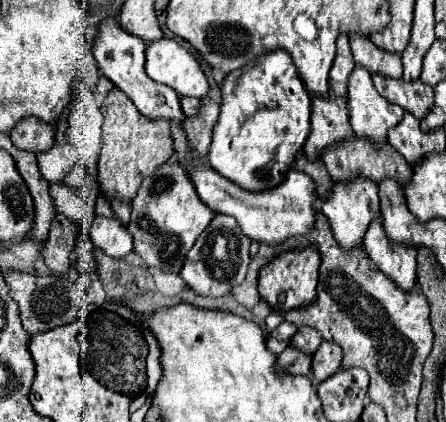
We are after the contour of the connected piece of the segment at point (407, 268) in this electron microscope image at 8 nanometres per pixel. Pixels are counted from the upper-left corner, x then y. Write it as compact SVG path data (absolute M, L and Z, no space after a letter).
M372 223L364 239L364 249L388 279L392 279L398 289L412 291L416 285L416 251L412 247L396 247L388 243L382 223Z

